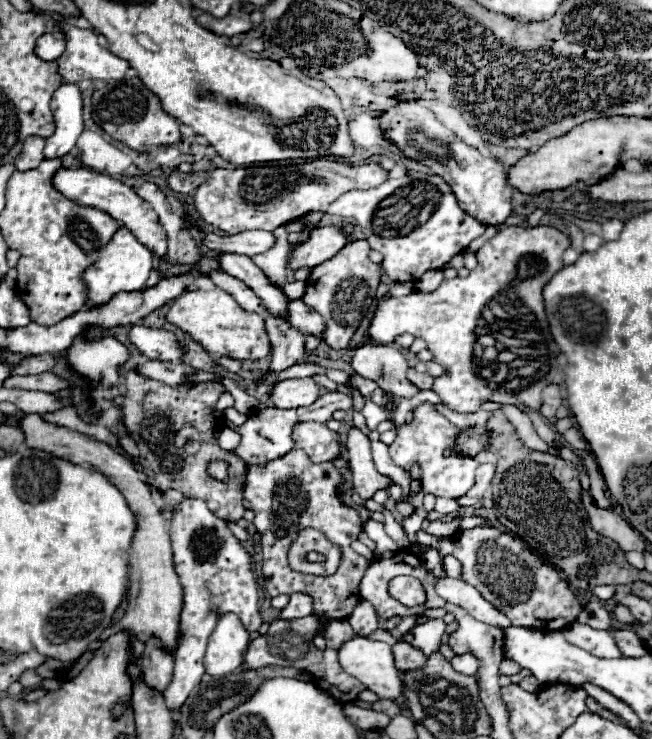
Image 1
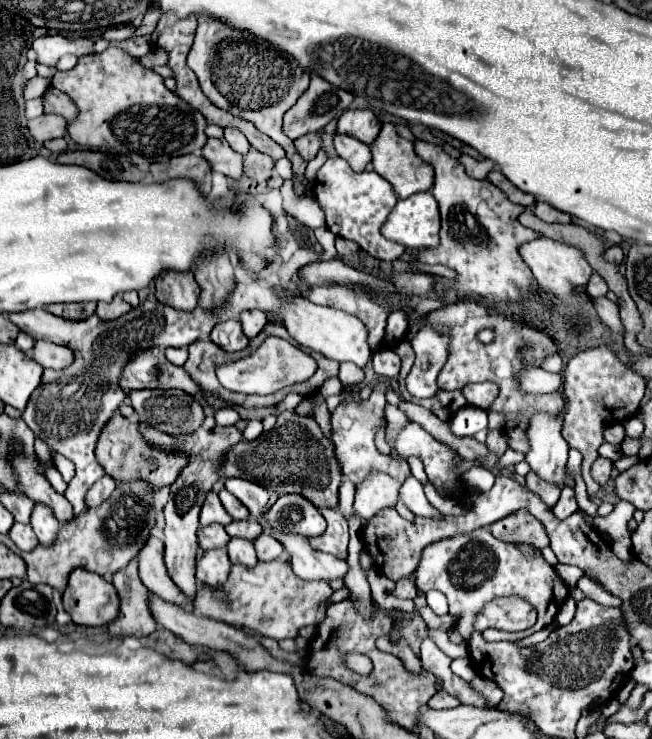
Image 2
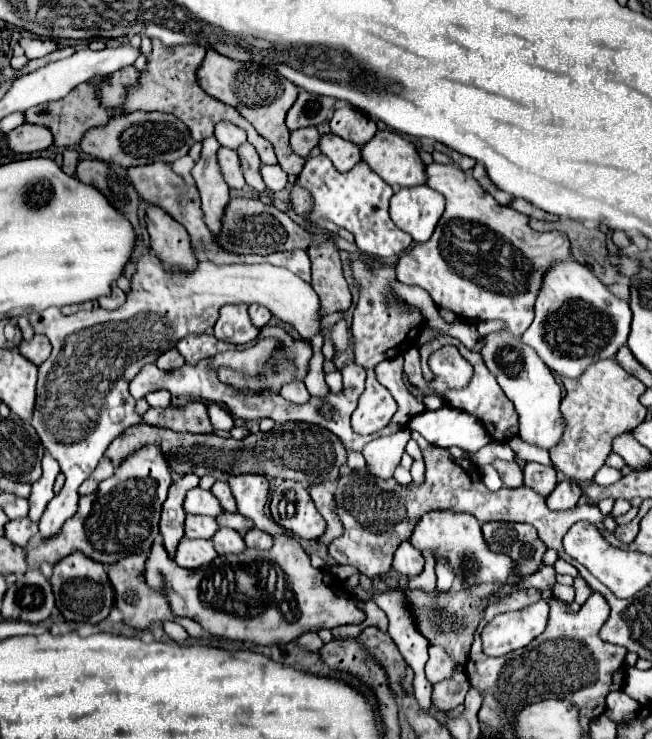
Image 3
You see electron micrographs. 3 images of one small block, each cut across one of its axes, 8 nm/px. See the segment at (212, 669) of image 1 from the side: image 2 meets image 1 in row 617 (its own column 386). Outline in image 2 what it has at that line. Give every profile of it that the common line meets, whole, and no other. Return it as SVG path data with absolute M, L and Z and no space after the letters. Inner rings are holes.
M432 192L412 194L392 208L382 234L406 248L430 248L438 244L440 214Z

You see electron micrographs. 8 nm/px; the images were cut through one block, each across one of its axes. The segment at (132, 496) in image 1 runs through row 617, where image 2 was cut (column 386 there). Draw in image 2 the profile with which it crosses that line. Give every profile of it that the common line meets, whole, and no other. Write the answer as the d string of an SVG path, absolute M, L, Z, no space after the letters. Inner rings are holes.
M384 124L378 138L374 140L374 144L370 148L372 148L372 168L374 168L374 172L378 172L382 178L386 178L400 198L408 198L410 194L418 194L422 190L432 188L434 170L430 168L430 164L426 164L422 158L416 156L414 144L410 140L402 138L396 132L394 124Z

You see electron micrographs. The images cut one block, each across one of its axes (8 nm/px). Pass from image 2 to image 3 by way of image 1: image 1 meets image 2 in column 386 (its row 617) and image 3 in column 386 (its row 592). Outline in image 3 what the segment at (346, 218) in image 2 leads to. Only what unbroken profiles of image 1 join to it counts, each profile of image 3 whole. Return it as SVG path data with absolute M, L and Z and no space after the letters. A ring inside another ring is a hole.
M320 154L306 160L304 170L296 182L308 188L314 196L314 208L310 218L316 220L324 216L332 220L336 226L346 228L348 232L354 234L356 246L362 252L388 258L402 254L412 244L412 238L400 228L396 228L388 216L388 202L394 190L382 178L378 178L378 174L374 174L370 166L366 166L364 162L358 162L350 172L338 172L330 158Z

